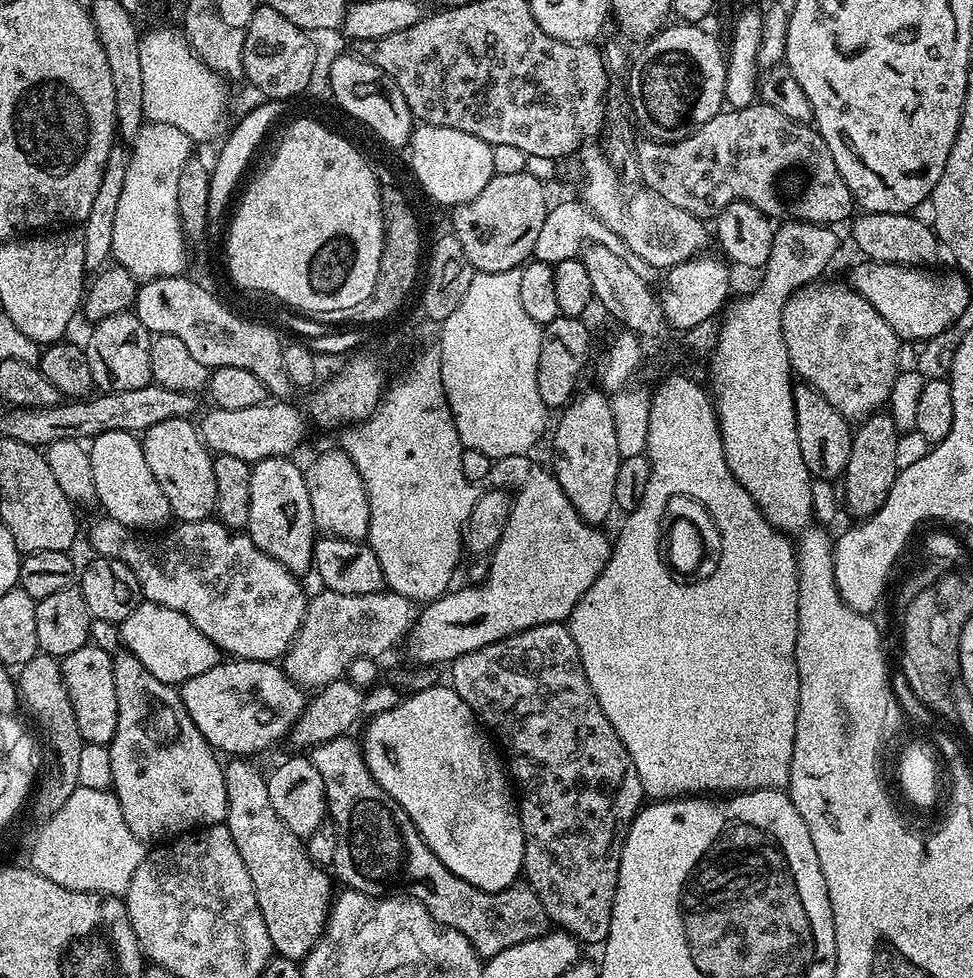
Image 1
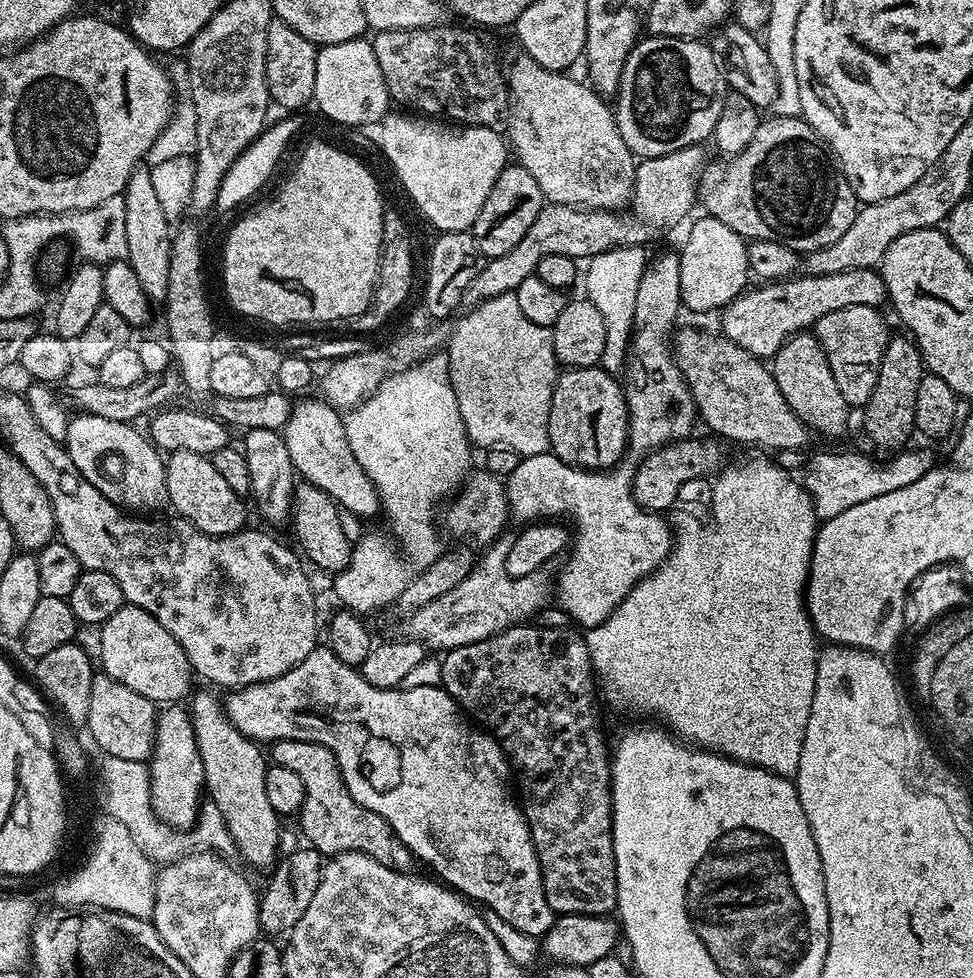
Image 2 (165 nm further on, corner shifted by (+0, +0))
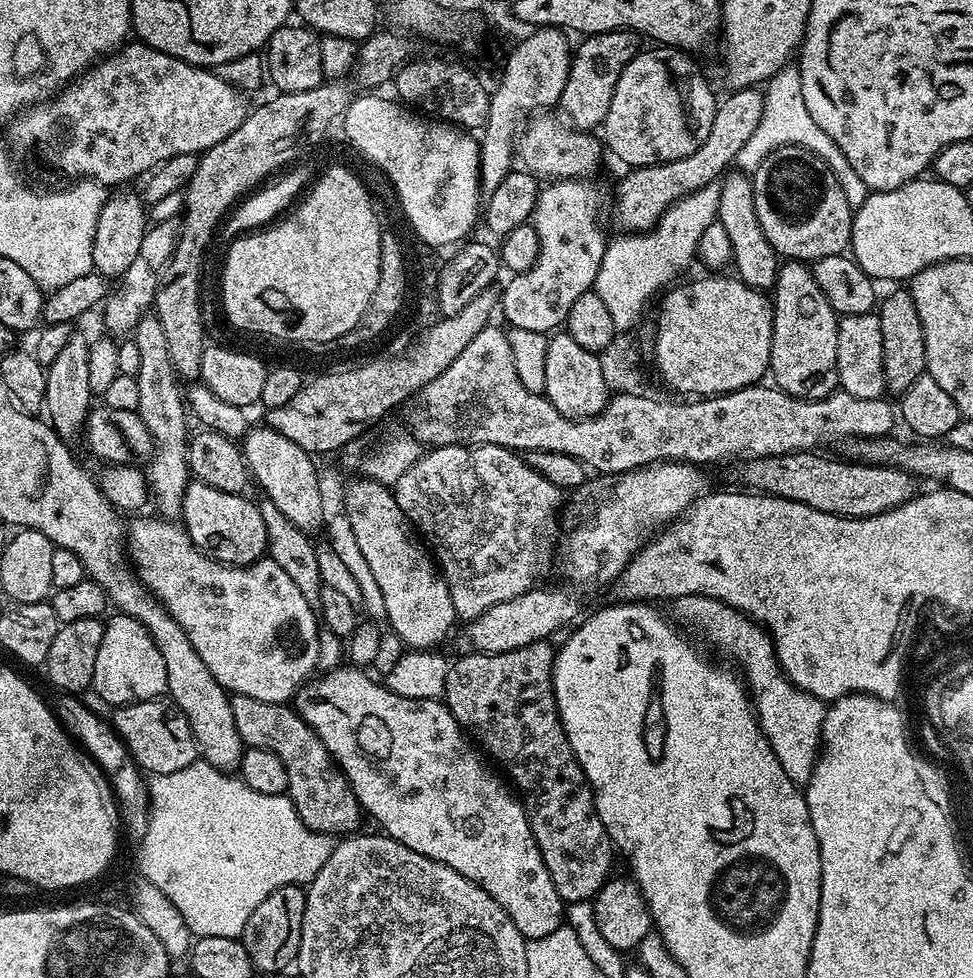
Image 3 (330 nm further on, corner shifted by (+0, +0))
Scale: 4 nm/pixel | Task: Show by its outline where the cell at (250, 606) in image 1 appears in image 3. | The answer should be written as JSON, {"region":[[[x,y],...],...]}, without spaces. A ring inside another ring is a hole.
{"region":[[[168,518],[136,520],[126,528],[126,556],[131,567],[152,597],[186,630],[198,658],[206,662],[210,674],[230,694],[258,698],[258,702],[282,704],[291,701],[317,671],[319,638],[322,631],[318,613],[302,598],[294,581],[269,558],[253,564],[223,564],[210,558],[184,531]]]}

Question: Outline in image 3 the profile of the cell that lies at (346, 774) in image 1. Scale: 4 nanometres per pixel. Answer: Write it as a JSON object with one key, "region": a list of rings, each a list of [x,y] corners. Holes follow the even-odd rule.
{"region":[[[233,695],[231,697],[234,710],[234,726],[238,726],[238,734],[242,738],[245,748],[261,748],[271,750],[282,758],[282,766],[286,766],[286,778],[288,779],[287,797],[298,810],[298,818],[306,822],[306,826],[312,832],[324,832],[333,838],[344,838],[355,833],[360,824],[362,809],[350,782],[344,777],[342,771],[336,765],[336,759],[328,753],[322,738],[314,734],[311,726],[296,713],[295,707],[287,703],[271,704],[270,702],[258,702],[258,698],[246,698]]]}

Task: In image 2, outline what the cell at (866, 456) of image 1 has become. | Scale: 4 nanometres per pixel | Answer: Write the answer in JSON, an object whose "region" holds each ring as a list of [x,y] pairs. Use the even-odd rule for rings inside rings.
{"region":[[[893,335],[889,339],[888,349],[882,354],[882,362],[878,366],[878,382],[870,394],[868,403],[862,408],[865,434],[878,447],[894,448],[893,450],[903,449],[908,444],[907,440],[916,432],[914,405],[918,399],[918,385],[926,375],[924,359],[920,356],[916,341],[911,335],[903,335]]]}

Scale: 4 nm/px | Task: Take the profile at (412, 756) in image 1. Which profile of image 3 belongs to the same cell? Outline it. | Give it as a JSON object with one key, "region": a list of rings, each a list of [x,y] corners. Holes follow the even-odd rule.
{"region":[[[339,666],[309,679],[294,697],[296,713],[311,726],[314,734],[318,734],[318,738],[322,738],[326,750],[336,759],[336,765],[344,771],[344,777],[350,782],[361,809],[367,815],[369,812],[384,827],[381,829],[393,840],[402,842],[402,846],[422,854],[434,862],[442,862],[446,866],[450,866],[450,870],[458,870],[458,874],[462,874],[462,878],[470,878],[470,882],[482,886],[482,890],[486,890],[486,894],[490,894],[490,898],[494,898],[494,902],[498,902],[498,906],[502,906],[502,910],[506,910],[506,914],[510,914],[510,922],[514,922],[514,926],[518,926],[518,930],[523,934],[525,941],[544,938],[553,933],[554,930],[558,930],[566,920],[566,904],[565,901],[560,899],[558,890],[554,890],[554,882],[550,882],[550,870],[546,870],[546,862],[542,862],[538,842],[530,830],[528,816],[524,813],[524,805],[514,795],[513,789],[505,783],[501,773],[481,755],[477,745],[469,739],[465,729],[460,727],[460,723],[454,718],[454,714],[449,710],[443,699],[406,698],[402,694],[391,692],[379,679],[373,678],[374,680],[371,680],[367,676],[368,674],[363,668]]]}

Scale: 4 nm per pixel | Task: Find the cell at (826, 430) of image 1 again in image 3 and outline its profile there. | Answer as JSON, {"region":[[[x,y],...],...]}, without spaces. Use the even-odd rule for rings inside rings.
{"region":[[[790,260],[781,263],[776,272],[776,287],[771,293],[772,345],[770,346],[770,376],[775,387],[795,400],[821,400],[837,391],[838,326],[836,311],[826,302],[822,286],[807,263]]]}

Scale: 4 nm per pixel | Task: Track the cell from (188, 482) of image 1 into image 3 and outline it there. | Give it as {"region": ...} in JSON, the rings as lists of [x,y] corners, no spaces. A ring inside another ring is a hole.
{"region":[[[193,479],[182,498],[182,527],[188,536],[210,558],[223,564],[253,564],[267,553],[266,527],[262,522],[259,503],[247,500],[244,494],[226,494],[214,490],[206,482]]]}

